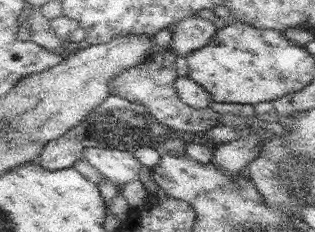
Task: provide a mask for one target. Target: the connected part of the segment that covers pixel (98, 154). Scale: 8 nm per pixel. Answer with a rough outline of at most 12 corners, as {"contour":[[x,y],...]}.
{"contour":[[90,147],[86,158],[120,186],[142,177],[134,152]]}

